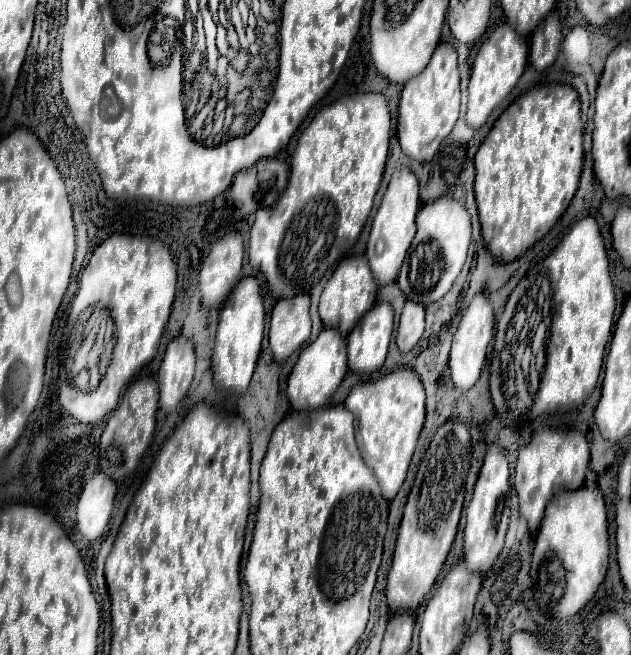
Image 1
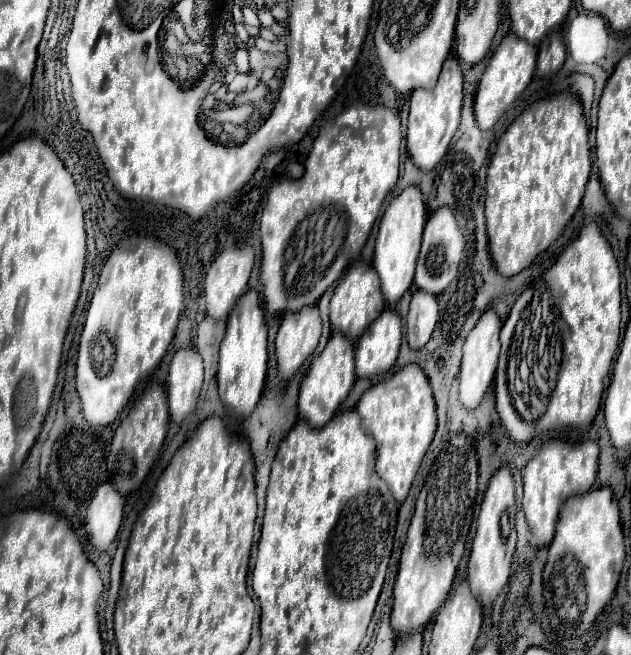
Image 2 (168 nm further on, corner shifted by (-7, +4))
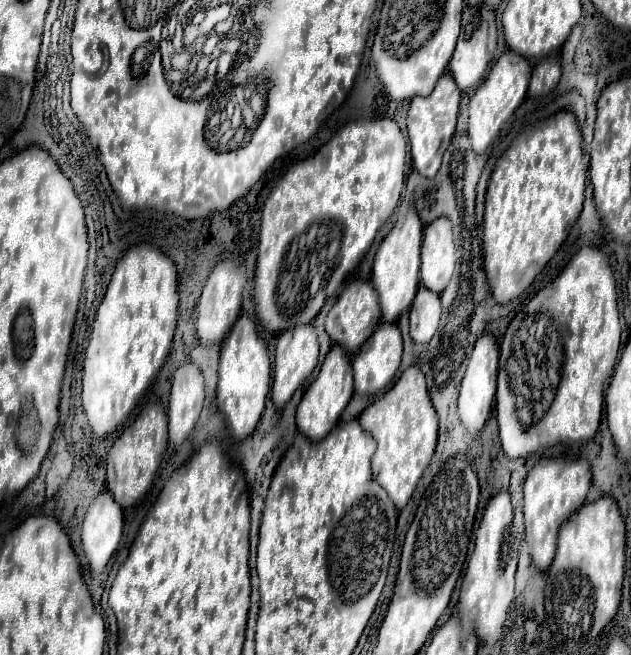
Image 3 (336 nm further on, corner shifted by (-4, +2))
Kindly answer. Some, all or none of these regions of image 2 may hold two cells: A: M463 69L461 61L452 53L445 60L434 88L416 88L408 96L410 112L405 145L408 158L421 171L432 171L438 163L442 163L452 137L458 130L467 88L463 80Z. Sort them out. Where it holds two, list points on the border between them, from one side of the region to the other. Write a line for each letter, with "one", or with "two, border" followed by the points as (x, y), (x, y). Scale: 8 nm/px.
A: one

